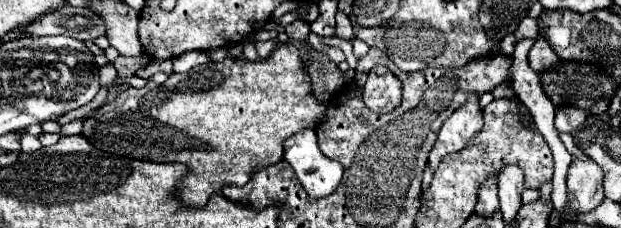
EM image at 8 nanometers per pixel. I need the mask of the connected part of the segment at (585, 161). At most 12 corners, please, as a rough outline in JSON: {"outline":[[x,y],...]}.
{"outline":[[589,156],[573,158],[567,174],[569,208],[601,204],[603,168]]}

